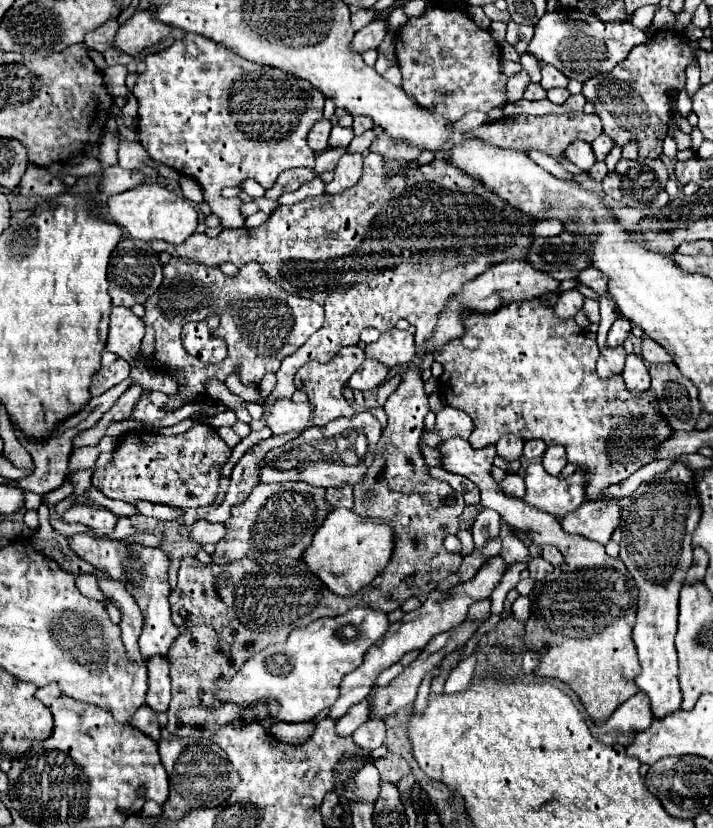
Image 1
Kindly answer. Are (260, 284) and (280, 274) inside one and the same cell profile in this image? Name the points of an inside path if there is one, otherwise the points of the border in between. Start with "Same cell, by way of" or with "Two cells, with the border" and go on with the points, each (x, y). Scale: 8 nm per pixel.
Two cells, with the border (240, 269), (249, 262), (258, 262), (265, 271), (265, 274), (283, 290), (286, 290), (293, 296), (310, 298), (321, 304), (324, 308)

